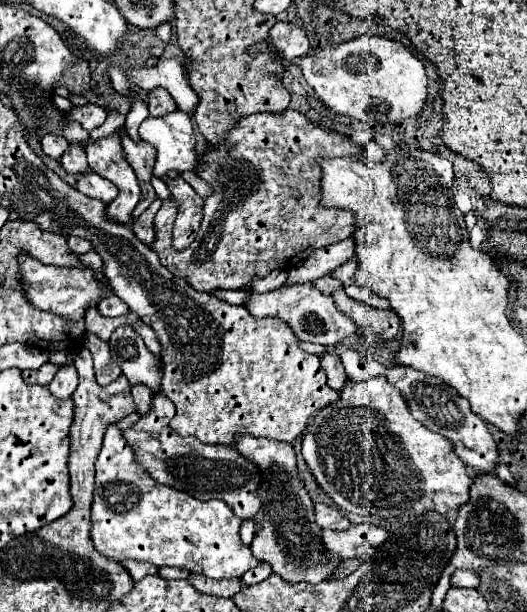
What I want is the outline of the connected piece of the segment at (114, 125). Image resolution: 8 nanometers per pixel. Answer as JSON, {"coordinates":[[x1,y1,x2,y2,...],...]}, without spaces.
{"coordinates":[[113,110,113,112,109,112,107,122,105,122,101,128,97,128,95,132,91,132,89,138,95,142,95,140,99,140,99,138,103,138,103,136,111,136,111,134,117,132,119,128,123,128,123,124,125,124,125,116]]}

